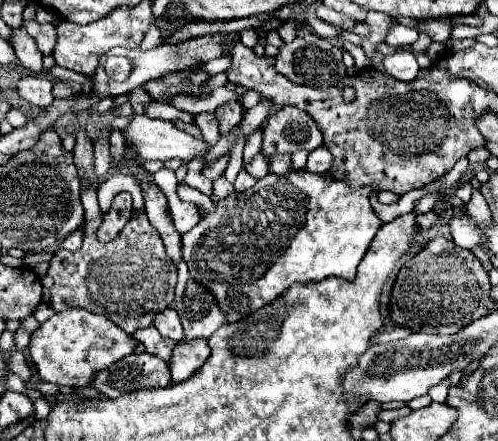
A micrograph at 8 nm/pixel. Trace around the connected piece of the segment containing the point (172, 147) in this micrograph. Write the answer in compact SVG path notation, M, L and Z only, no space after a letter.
M141 114L133 116L131 124L123 130L123 136L129 142L131 150L139 156L141 162L145 162L145 160L171 160L171 158L191 162L193 158L197 158L197 156L201 156L203 152L209 150L209 144L205 140L199 140L199 138L179 130L173 122L169 122L169 120L151 120L149 116L141 116Z

